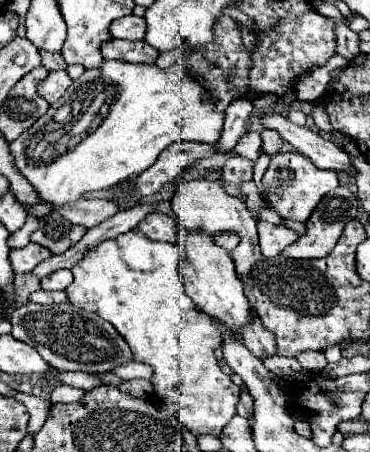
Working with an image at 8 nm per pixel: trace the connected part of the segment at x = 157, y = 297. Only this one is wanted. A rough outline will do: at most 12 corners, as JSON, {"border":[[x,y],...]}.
{"border":[[135,228],[71,268],[73,306],[153,368],[163,414],[219,436],[241,388],[179,278]]}

